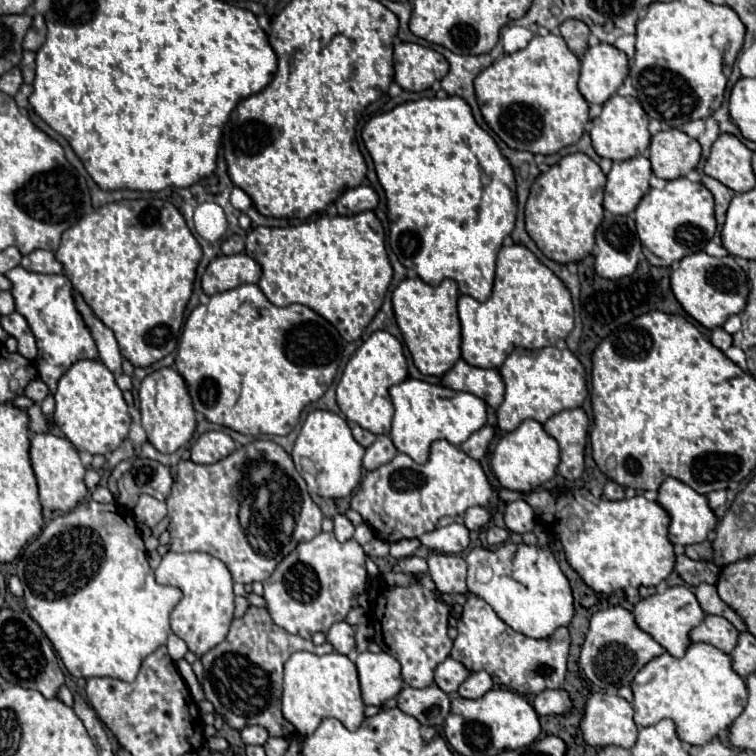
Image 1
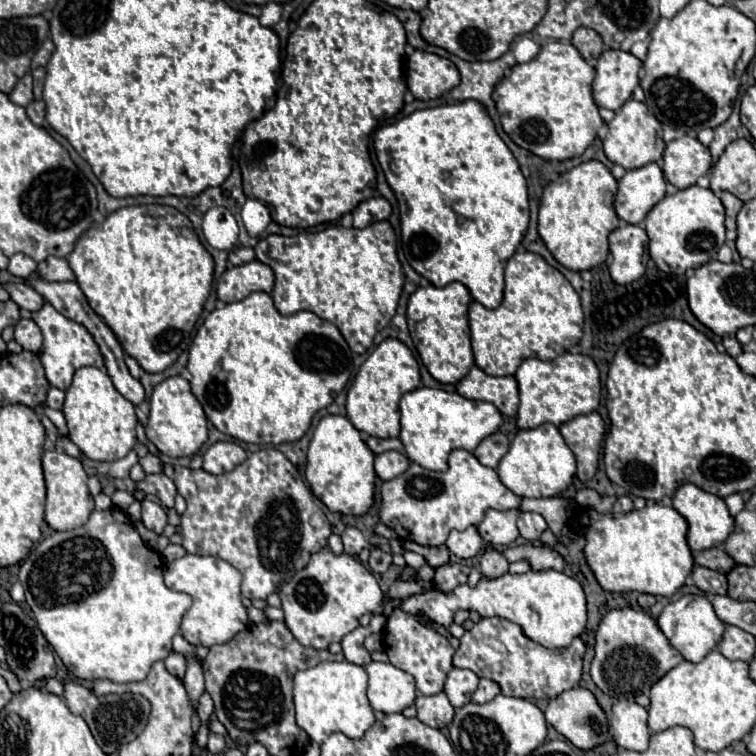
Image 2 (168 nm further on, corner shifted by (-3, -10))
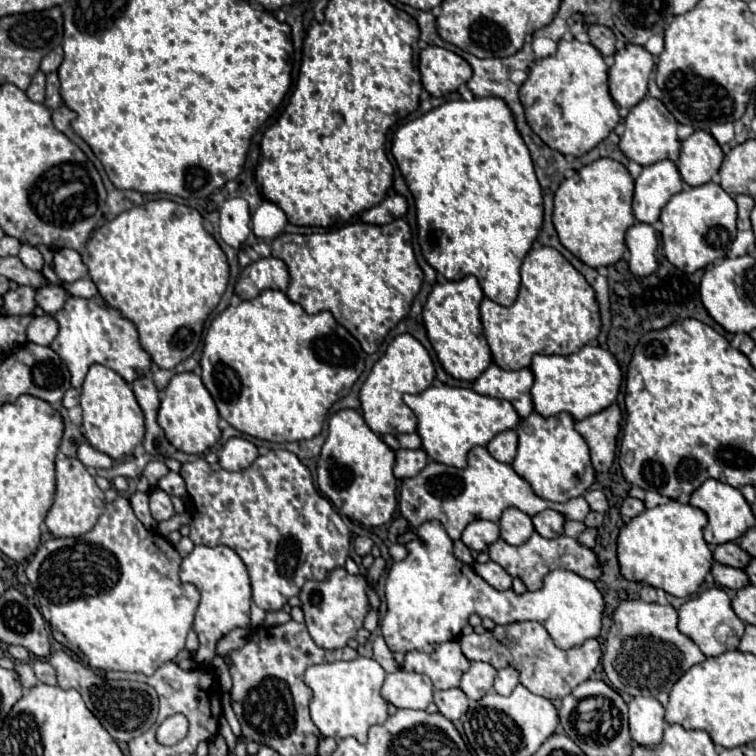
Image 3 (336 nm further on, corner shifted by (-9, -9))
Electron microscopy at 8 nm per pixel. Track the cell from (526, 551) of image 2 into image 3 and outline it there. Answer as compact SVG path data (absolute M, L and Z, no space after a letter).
M533 533L529 537L529 541L525 541L523 545L507 545L503 539L497 539L491 547L489 547L489 555L495 563L499 563L507 573L511 573L513 577L521 577L527 585L529 591L535 591L541 587L541 581L543 577L553 571L553 569L567 569L567 571L573 571L585 579L599 579L601 575L601 569L597 567L597 559L595 559L595 553L587 547L581 547L575 539L571 537L565 537L565 535L559 535L555 539L545 539L541 537L539 533Z

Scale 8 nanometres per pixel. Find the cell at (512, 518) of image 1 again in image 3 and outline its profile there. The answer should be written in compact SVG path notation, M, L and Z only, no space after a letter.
M551 509L533 517L535 531L543 537L559 537L563 533L563 521L565 521L563 515L557 511L551 511Z

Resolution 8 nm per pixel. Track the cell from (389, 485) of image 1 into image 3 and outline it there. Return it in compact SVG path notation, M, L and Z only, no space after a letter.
M473 447L469 451L465 469L455 469L429 461L427 467L419 471L419 475L403 479L399 489L399 511L409 527L417 529L427 521L439 521L453 541L457 541L461 537L461 531L475 519L499 521L503 509L507 507L517 507L531 517L545 509L553 509L573 521L583 521L591 511L585 497L575 497L567 503L551 503L537 497L531 485L521 479L511 465L495 461L485 447Z

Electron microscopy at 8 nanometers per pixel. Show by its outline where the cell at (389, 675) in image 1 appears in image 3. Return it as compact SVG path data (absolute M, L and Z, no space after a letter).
M397 669L395 673L387 673L383 687L381 687L381 695L387 703L395 705L397 709L425 709L433 701L433 685L427 675Z

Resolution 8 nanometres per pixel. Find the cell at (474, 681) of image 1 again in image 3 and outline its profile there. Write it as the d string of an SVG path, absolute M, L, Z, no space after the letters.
M507 667L507 669L497 671L493 689L495 689L499 695L509 695L517 685L519 685L519 673L517 673L515 669L509 669L509 667Z

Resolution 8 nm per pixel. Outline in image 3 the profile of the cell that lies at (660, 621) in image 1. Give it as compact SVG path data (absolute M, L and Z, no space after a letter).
M717 587L707 589L701 595L683 603L677 613L679 613L679 623L677 623L679 631L683 635L687 635L701 649L701 653L705 657L715 657L715 655L721 655L729 649L737 649L739 639L741 639L743 629L745 629L745 623L733 613L731 599L729 599L727 591L717 589Z

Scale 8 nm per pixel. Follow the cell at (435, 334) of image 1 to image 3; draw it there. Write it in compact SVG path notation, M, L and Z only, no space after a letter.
M469 275L459 281L437 283L423 305L423 325L437 359L451 377L461 381L475 381L491 365L491 351L479 319L479 303L483 297L479 281Z

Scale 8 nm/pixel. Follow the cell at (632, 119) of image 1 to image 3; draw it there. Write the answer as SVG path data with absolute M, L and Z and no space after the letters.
M645 97L641 103L631 107L623 125L625 125L625 133L621 135L619 149L623 151L623 155L627 159L637 161L643 167L657 163L661 159L669 159L669 161L677 163L679 147L681 147L681 141L677 137L677 121L673 119L673 115L665 109L665 105L659 99Z

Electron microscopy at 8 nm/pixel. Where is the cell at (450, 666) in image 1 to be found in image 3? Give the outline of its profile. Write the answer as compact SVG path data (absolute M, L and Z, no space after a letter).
M483 661L471 663L469 671L465 671L463 677L461 677L461 689L463 689L463 693L469 699L479 701L493 687L495 673L497 671L489 663L483 663Z

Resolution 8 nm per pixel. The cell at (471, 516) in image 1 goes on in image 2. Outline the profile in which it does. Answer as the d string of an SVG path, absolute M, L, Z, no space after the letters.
M489 510L483 518L483 522L477 526L483 540L495 548L509 546L519 538L517 530L517 518L519 510Z

